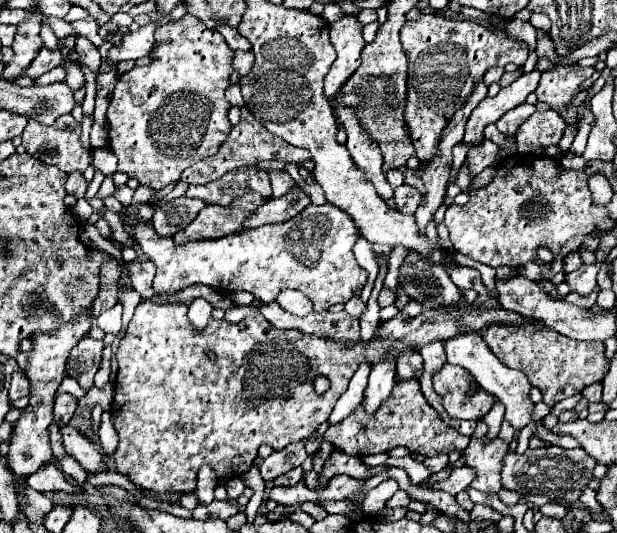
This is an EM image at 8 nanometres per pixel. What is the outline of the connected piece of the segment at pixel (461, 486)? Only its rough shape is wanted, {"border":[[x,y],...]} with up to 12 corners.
{"border":[[467,465],[453,469],[447,479],[429,483],[429,489],[457,495],[475,479]]}

